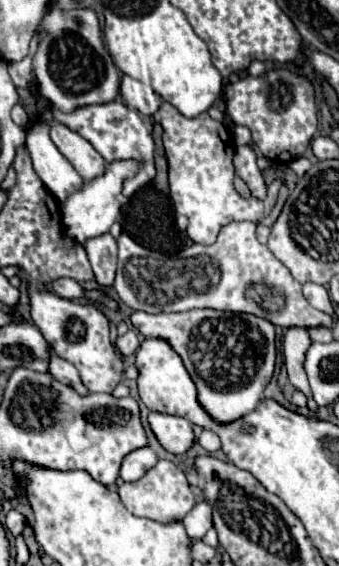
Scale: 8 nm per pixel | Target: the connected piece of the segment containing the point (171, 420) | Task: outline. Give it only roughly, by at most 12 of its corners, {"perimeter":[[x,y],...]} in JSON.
{"perimeter":[[149,413],[163,449],[183,455],[191,449],[193,425],[183,417]]}

